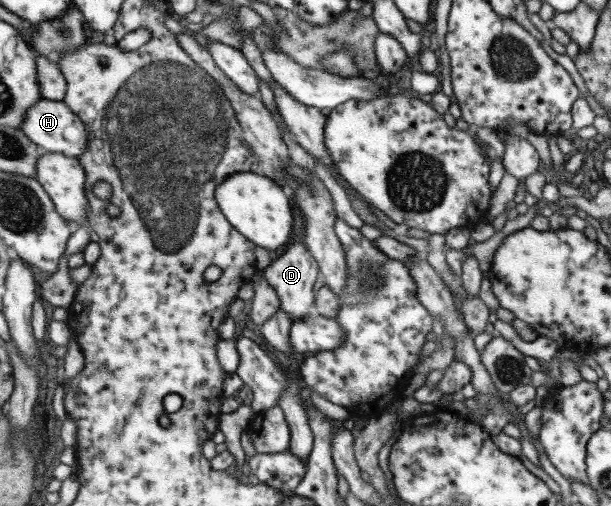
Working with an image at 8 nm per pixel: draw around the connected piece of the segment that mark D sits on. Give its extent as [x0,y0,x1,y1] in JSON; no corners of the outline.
[262,242,319,322]

